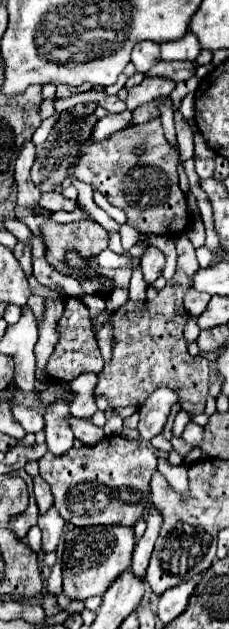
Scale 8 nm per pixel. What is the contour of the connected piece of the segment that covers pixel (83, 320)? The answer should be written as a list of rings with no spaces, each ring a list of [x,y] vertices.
[[[74,296],[74,298],[66,298],[64,302],[64,314],[60,318],[60,340],[56,344],[54,354],[50,356],[48,364],[46,364],[46,374],[52,380],[74,380],[76,376],[84,374],[84,372],[92,372],[98,374],[102,370],[104,362],[96,344],[96,338],[92,334],[92,320],[88,316],[88,308],[84,306],[82,298]]]

